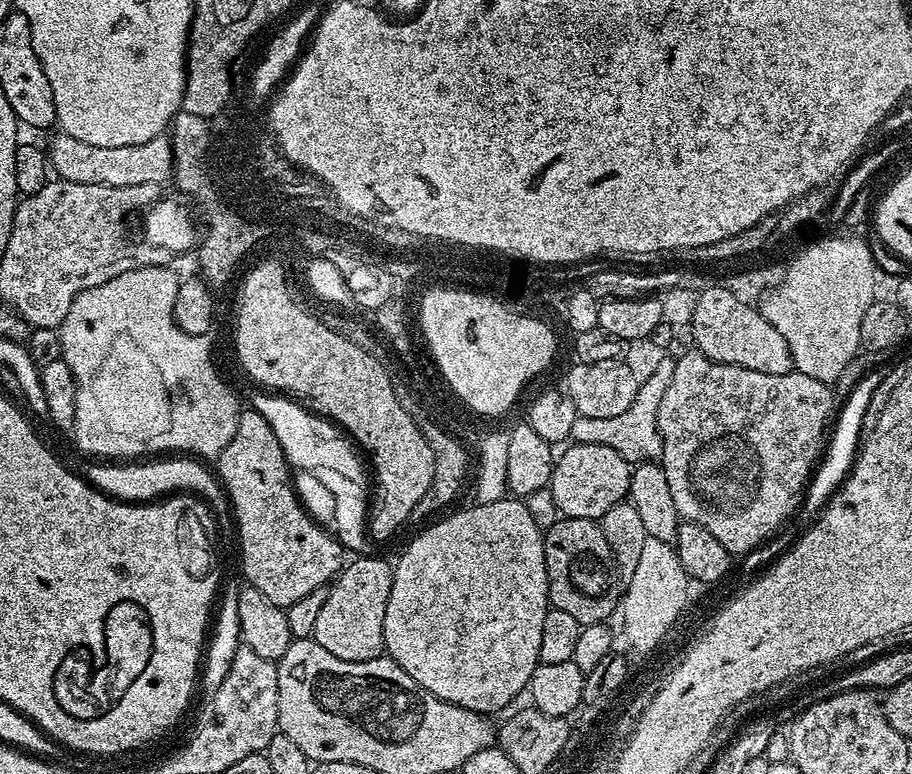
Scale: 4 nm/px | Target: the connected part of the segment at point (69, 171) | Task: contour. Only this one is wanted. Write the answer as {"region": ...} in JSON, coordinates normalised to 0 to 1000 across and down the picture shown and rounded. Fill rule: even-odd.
{"region":[[[63,172],[50,200],[54,216],[67,233],[87,235],[91,239],[147,240],[159,235],[166,239],[181,239],[190,229],[191,202],[188,177],[173,173],[160,185],[147,189],[102,189],[90,180],[83,180],[75,172]]]}

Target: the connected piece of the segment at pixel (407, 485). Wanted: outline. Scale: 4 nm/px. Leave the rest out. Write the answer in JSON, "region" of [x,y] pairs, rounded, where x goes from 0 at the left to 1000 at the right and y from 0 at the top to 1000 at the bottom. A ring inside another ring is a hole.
{"region":[[[302,344],[286,345],[276,354],[268,377],[268,397],[259,398],[257,403],[259,460],[263,464],[269,483],[274,490],[282,491],[286,503],[302,504],[304,508],[328,514],[334,527],[376,554],[398,580],[401,589],[404,583],[402,593],[410,611],[410,625],[411,629],[412,625],[417,629],[417,651],[409,650],[406,656],[404,691],[409,699],[425,698],[443,676],[452,672],[454,654],[458,654],[458,649],[463,649],[463,638],[471,633],[473,620],[476,618],[474,585],[465,568],[461,567],[452,544],[447,543],[443,532],[440,532],[438,522],[431,517],[430,504],[417,474],[398,455],[386,448],[386,444],[377,443],[375,433],[360,426],[341,402],[326,402],[313,381],[314,372],[315,359]]]}

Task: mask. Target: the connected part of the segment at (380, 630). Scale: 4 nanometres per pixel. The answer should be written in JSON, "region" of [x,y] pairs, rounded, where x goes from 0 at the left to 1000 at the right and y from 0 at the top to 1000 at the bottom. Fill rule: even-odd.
{"region":[[[399,716],[387,726],[378,727],[372,744],[364,751],[360,760],[360,771],[349,792],[349,805],[344,809],[342,822],[366,850],[375,850],[379,855],[397,855],[409,853],[422,841],[421,836],[421,800],[423,798],[423,778],[428,773],[428,757],[430,756],[431,730],[421,724],[416,724],[409,716]]]}

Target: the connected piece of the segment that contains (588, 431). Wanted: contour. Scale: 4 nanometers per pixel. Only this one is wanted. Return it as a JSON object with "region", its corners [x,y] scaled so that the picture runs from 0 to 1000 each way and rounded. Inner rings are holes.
{"region":[[[728,460],[719,470],[719,477],[709,487],[705,487],[700,509],[695,519],[691,519],[691,530],[677,535],[673,540],[643,540],[633,537],[629,545],[629,556],[626,567],[634,574],[655,574],[656,576],[669,576],[669,581],[678,581],[682,592],[690,597],[719,597],[723,596],[727,571],[724,570],[721,556],[721,525],[726,525],[726,509],[735,499],[735,488],[739,488],[739,473],[741,465],[738,461]]]}

